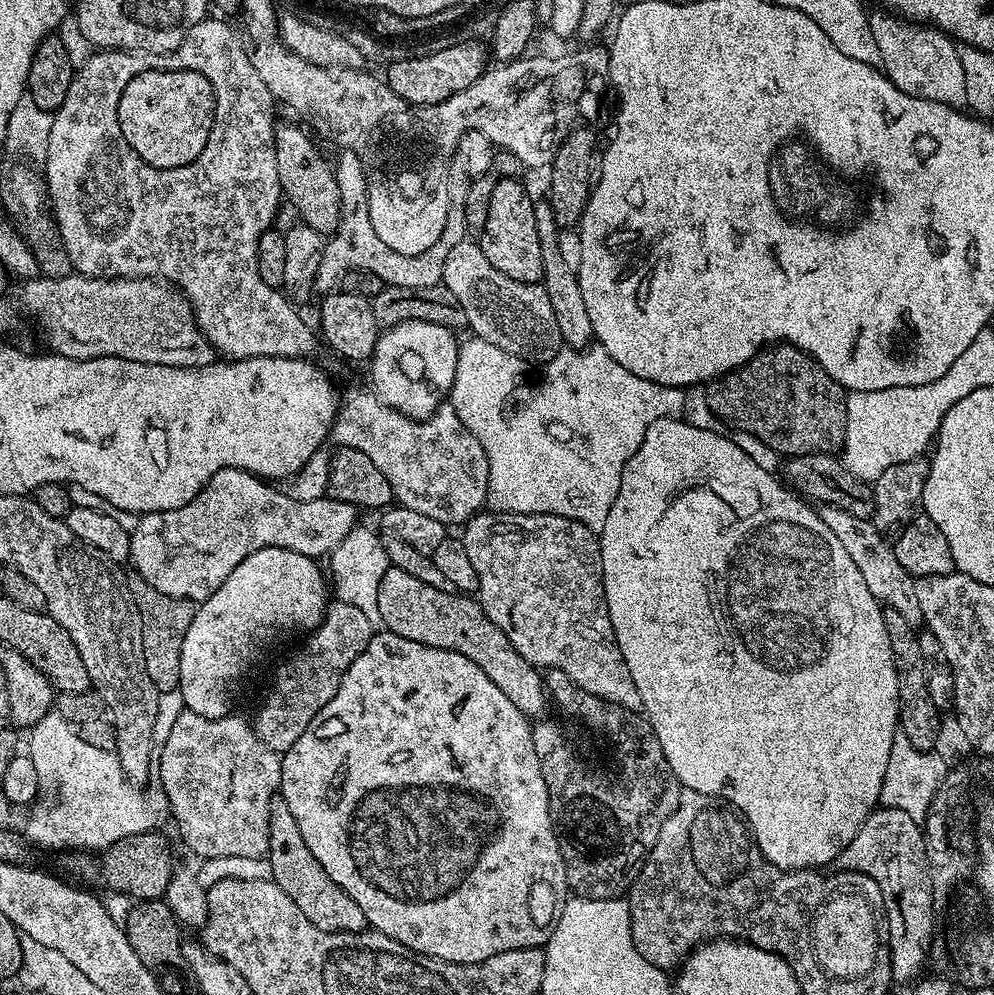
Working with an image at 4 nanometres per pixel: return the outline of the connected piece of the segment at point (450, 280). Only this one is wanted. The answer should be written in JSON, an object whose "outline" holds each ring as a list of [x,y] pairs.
{"outline":[[[466,238],[450,250],[450,258],[444,263],[443,287],[450,290],[460,307],[466,324],[472,327],[473,337],[497,344],[502,350],[514,354],[518,358],[527,360],[533,366],[549,364],[562,351],[564,339],[558,330],[558,321],[554,319],[554,306],[550,306],[550,294],[546,294],[543,283],[527,284],[518,282],[506,274],[502,274],[494,266],[490,266],[490,258],[482,254],[479,243]]]}

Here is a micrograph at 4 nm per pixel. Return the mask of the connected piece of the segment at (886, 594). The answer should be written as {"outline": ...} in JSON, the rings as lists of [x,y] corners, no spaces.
{"outline":[[[833,504],[825,505],[822,515],[826,526],[830,526],[830,530],[836,532],[836,537],[844,542],[846,554],[854,558],[854,566],[862,570],[862,578],[870,589],[870,594],[874,594],[874,598],[879,600],[883,607],[893,607],[907,622],[919,625],[924,615],[922,606],[918,606],[918,594],[914,594],[915,579],[904,569],[902,562],[898,562],[895,547],[889,541],[888,544],[884,541],[887,540],[885,533],[878,531],[871,519],[855,516]]]}

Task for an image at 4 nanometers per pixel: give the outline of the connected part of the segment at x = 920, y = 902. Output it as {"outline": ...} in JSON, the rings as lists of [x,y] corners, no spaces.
{"outline":[[[877,807],[876,816],[868,822],[868,828],[856,838],[856,842],[842,856],[844,866],[852,866],[853,872],[860,872],[874,878],[882,884],[884,892],[894,898],[892,906],[896,906],[896,896],[900,900],[900,914],[908,924],[914,922],[914,938],[902,938],[900,942],[914,942],[914,948],[920,948],[922,942],[933,943],[936,922],[930,916],[930,898],[925,878],[924,844],[918,822],[909,814],[894,807]]]}

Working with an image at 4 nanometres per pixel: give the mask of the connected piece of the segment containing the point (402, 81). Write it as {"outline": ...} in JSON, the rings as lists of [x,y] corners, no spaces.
{"outline":[[[449,43],[448,48],[428,57],[408,58],[406,62],[387,65],[386,81],[391,90],[408,104],[436,104],[445,102],[459,91],[466,90],[489,67],[489,53],[480,44]]]}

